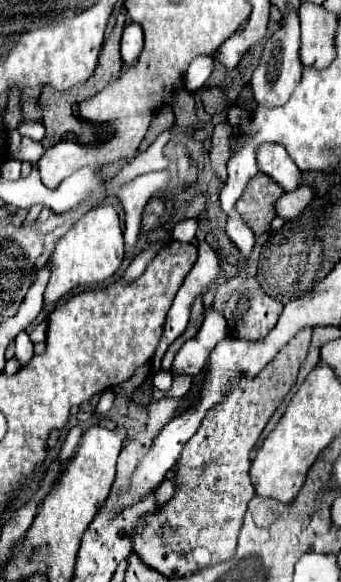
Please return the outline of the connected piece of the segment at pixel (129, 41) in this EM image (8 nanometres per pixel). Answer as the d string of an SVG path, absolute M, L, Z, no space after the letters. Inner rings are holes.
M132 21L124 27L124 35L122 35L122 61L132 65L138 55L140 55L140 49L142 49L142 27Z

